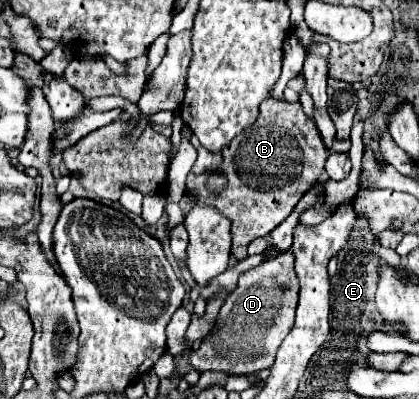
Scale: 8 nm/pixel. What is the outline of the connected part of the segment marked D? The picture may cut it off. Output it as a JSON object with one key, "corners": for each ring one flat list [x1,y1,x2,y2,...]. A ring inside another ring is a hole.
{"corners":[[284,251,240,275,238,287,230,293,218,313,214,331,210,331,210,335,202,339,198,351,192,351,190,355,190,363,196,369,238,375,272,367,276,351,294,323,298,281,292,263,292,251]]}

